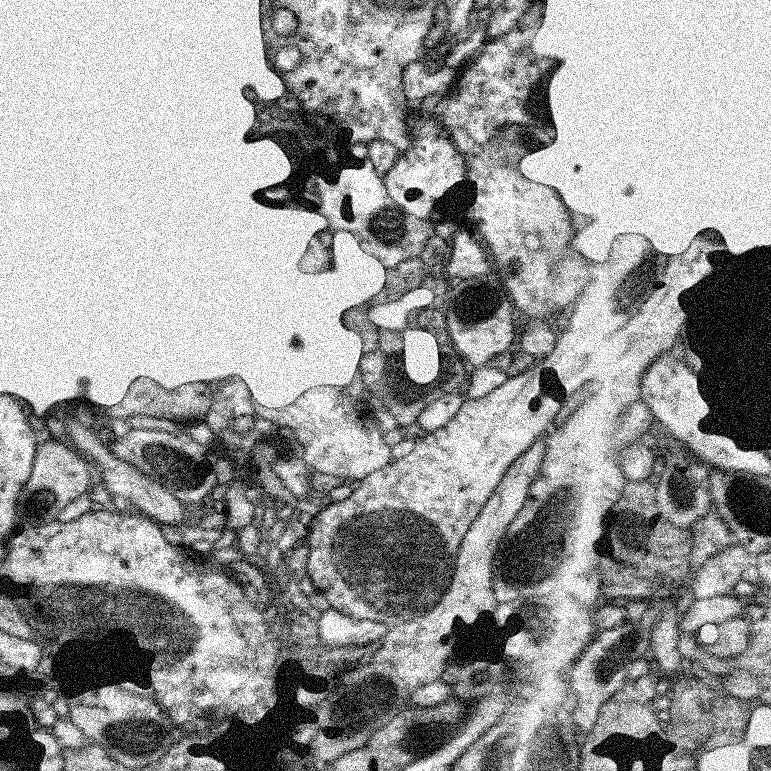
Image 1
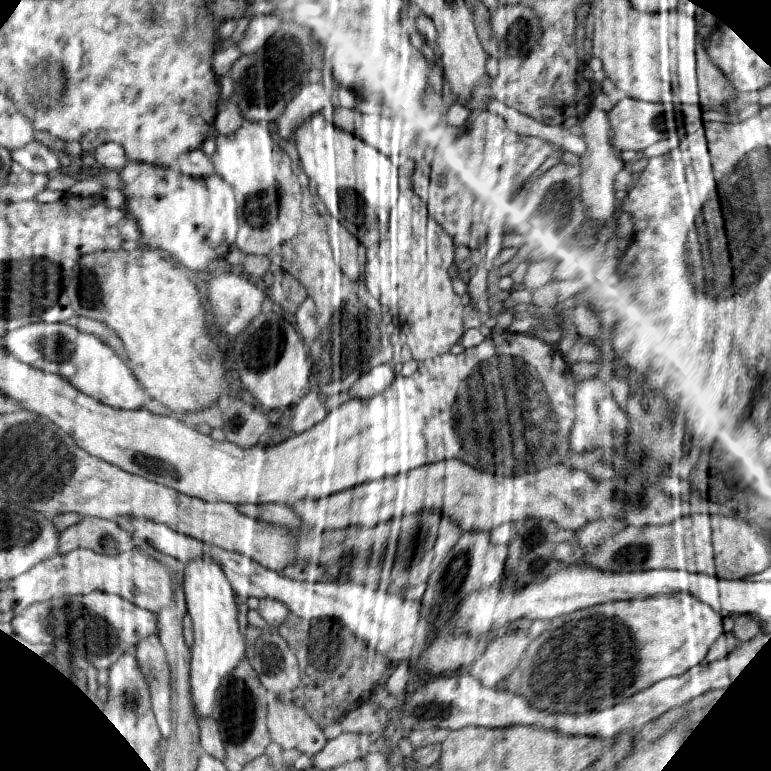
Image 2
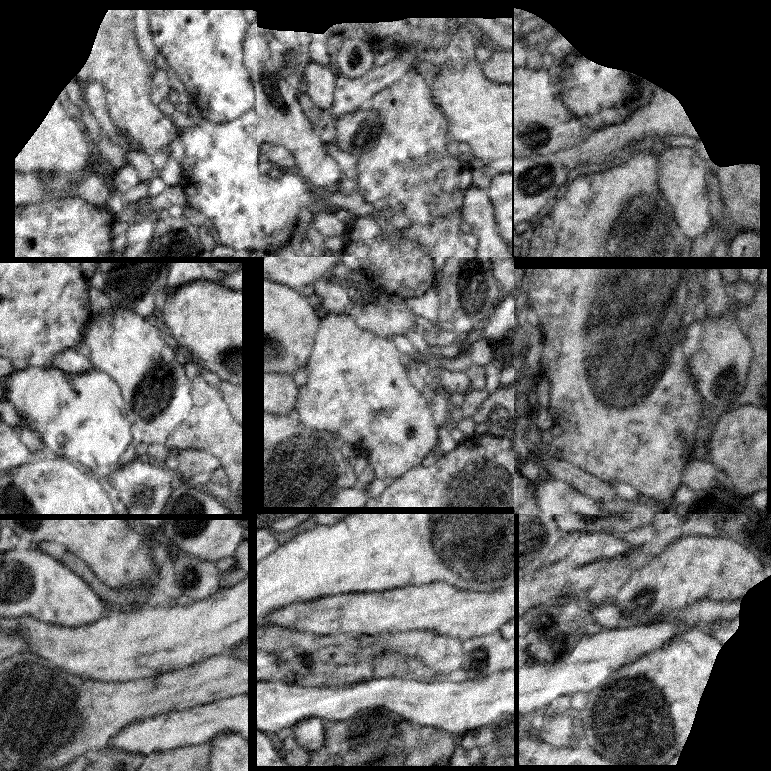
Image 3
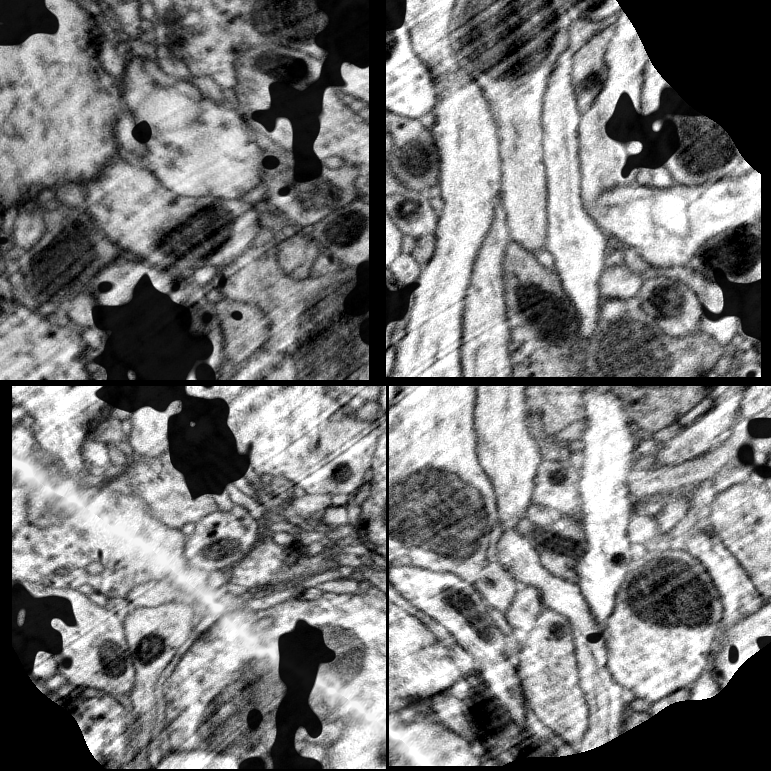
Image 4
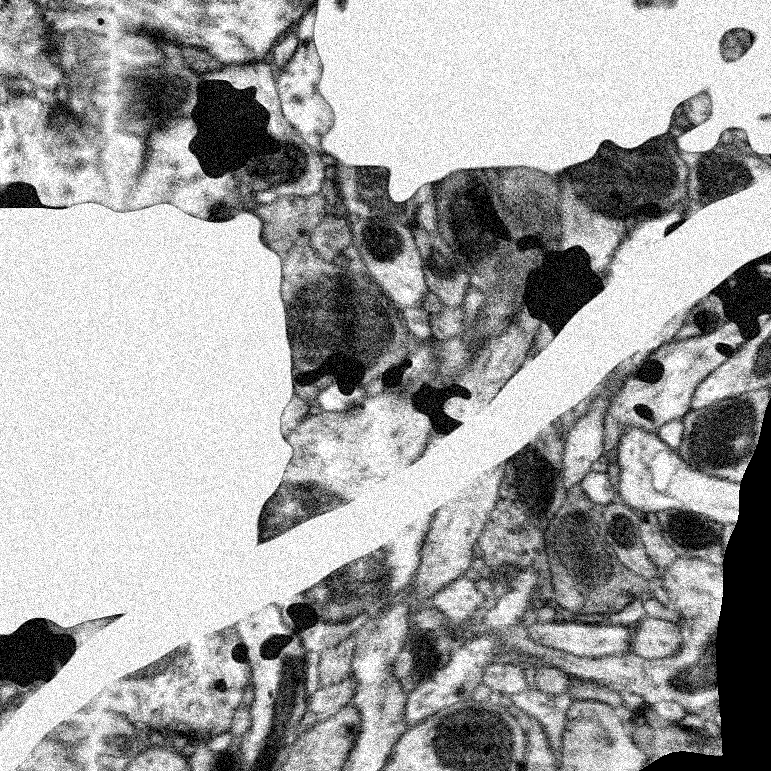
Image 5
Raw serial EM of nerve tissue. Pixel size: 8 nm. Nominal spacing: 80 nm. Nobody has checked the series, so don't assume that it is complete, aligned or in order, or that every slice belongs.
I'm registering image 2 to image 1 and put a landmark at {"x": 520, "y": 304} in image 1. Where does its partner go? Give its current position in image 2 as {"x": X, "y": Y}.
{"x": 234, "y": 388}

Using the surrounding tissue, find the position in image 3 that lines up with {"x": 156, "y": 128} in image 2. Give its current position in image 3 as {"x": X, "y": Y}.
{"x": 37, "y": 338}

